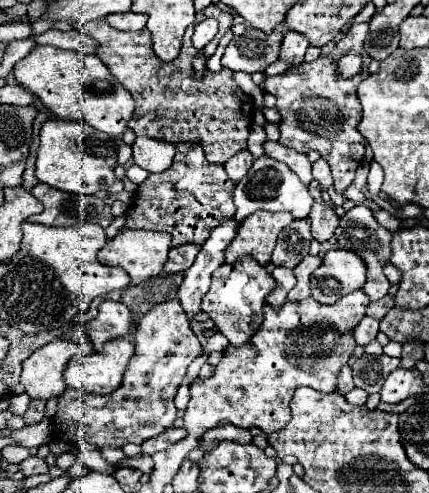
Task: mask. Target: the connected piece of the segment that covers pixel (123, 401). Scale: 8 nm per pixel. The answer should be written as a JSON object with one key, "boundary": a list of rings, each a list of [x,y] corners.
{"boundary":[[[178,299],[160,303],[142,315],[134,331],[134,355],[124,371],[122,385],[108,395],[92,395],[66,387],[58,397],[56,427],[78,441],[96,447],[124,447],[126,443],[144,443],[170,429],[176,419],[174,395],[186,375],[188,365],[200,355],[202,345],[190,329],[188,315]]]}

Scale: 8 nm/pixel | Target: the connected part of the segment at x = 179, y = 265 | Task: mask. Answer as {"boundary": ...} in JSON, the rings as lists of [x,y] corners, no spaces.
{"boundary":[[[180,245],[180,247],[172,247],[168,253],[168,261],[164,265],[166,273],[184,273],[196,259],[200,247],[196,245]]]}

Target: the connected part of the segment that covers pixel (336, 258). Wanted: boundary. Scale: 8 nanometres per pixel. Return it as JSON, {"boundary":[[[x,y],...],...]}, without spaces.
{"boundary":[[[330,249],[322,265],[312,273],[312,297],[320,303],[336,303],[340,297],[362,289],[366,283],[366,263],[354,251]]]}

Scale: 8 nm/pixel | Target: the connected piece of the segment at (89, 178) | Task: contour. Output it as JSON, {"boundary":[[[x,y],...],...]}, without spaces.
{"boundary":[[[50,119],[42,125],[40,131],[40,147],[34,175],[38,177],[38,181],[50,187],[58,187],[60,191],[94,195],[100,189],[108,189],[116,181],[114,177],[116,155],[118,155],[116,141],[96,131],[94,127],[80,121]]]}

